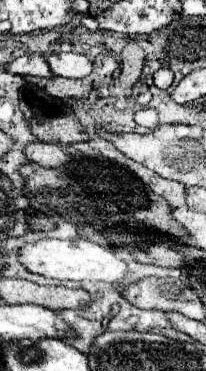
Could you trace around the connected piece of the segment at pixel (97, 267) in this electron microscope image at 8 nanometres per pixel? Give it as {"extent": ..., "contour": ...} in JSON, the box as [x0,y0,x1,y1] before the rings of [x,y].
{"extent":[18,238,126,284],"contour":[[[46,238],[38,242],[28,242],[20,248],[18,262],[32,274],[40,274],[56,280],[102,280],[102,282],[118,284],[126,274],[126,264],[112,252],[112,248],[104,248],[82,238],[76,240]]]}

